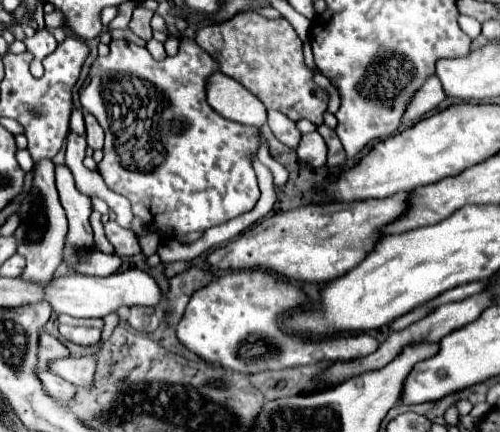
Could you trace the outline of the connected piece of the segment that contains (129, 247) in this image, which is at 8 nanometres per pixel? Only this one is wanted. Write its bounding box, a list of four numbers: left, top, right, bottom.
[105,220,141,256]

